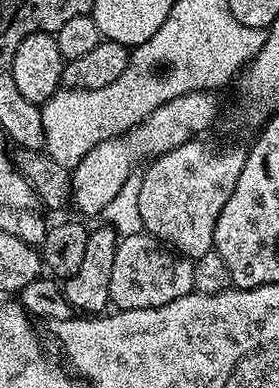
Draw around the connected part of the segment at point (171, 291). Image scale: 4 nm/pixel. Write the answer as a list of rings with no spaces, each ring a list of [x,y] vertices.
[[[149,234],[123,236],[118,241],[116,262],[112,262],[110,298],[119,309],[159,308],[194,291],[194,261],[163,246]]]

